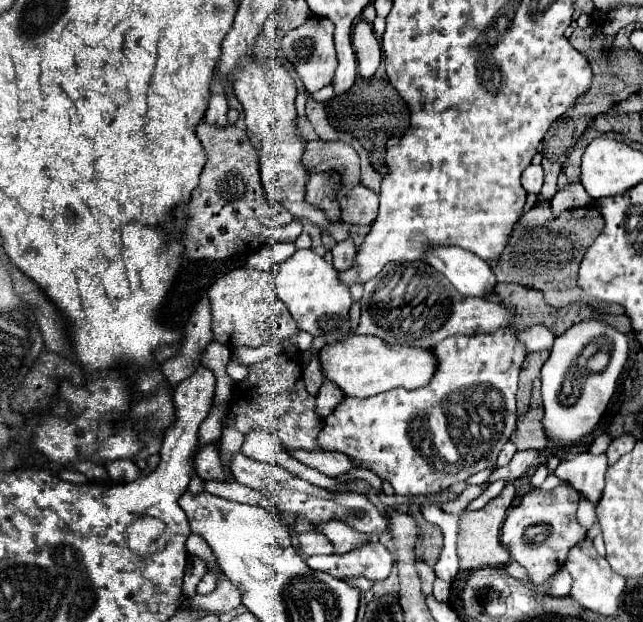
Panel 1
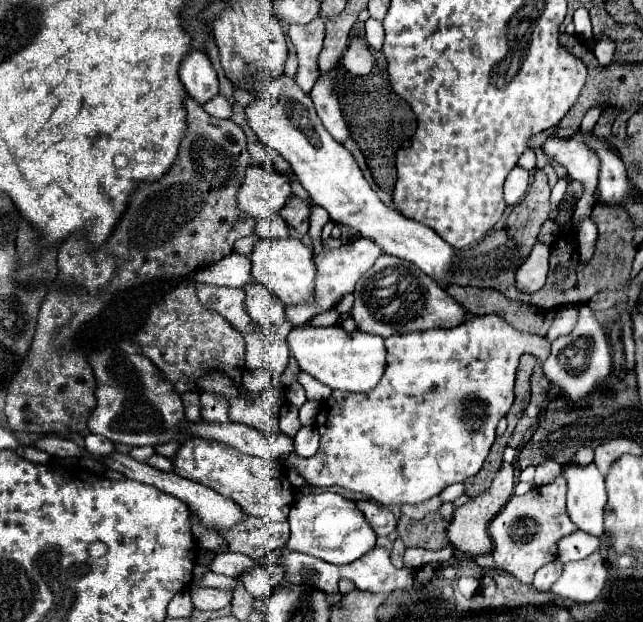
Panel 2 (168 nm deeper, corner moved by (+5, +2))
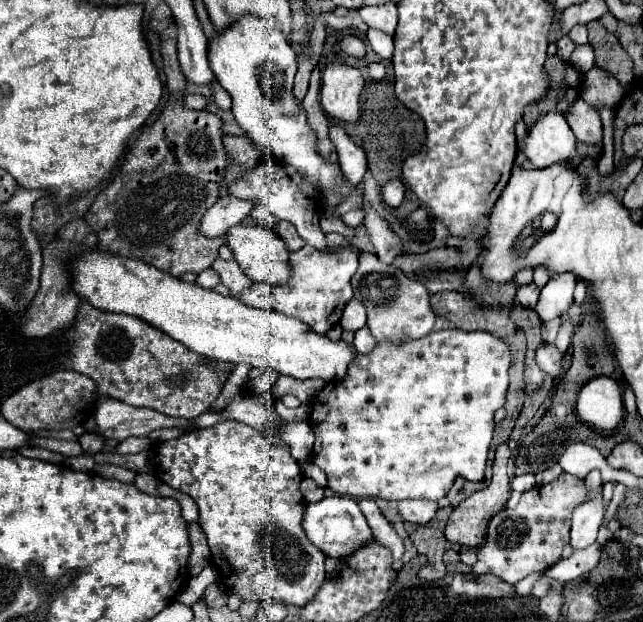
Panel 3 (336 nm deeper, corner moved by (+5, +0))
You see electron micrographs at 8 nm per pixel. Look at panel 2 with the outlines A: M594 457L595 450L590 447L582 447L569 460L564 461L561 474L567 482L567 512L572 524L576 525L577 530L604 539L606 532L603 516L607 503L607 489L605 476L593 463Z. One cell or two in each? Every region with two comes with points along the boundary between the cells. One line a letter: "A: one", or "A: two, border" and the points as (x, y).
A: two, border (592, 462), (585, 466), (569, 464), (564, 467)

